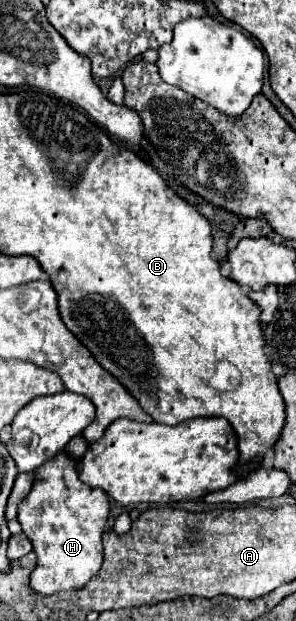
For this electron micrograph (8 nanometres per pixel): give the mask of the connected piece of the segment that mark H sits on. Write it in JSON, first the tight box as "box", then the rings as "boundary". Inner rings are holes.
{"box":[18,451,108,595],"boundary":[[[64,451],[58,453],[52,461],[44,461],[34,471],[34,483],[30,493],[18,505],[18,521],[22,533],[30,539],[32,551],[36,553],[36,567],[30,575],[30,585],[36,593],[52,595],[56,591],[80,589],[84,587],[102,565],[102,533],[108,527],[108,497],[100,489],[92,489],[78,479],[78,461],[70,459]]]}

